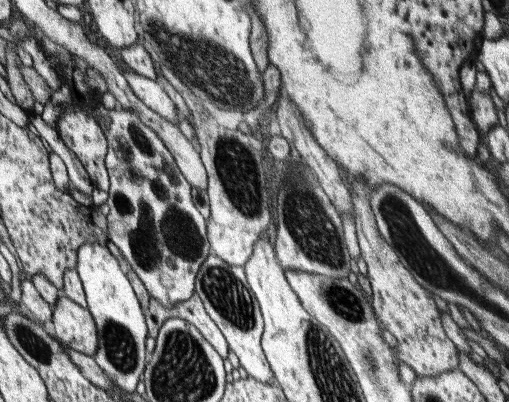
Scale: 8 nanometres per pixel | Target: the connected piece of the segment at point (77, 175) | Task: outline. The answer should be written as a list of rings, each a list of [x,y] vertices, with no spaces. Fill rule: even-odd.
[[[37,114],[31,116],[31,124],[33,124],[33,128],[37,128],[39,138],[45,138],[47,146],[51,146],[49,150],[51,150],[53,154],[57,154],[57,156],[65,162],[71,190],[77,190],[79,194],[91,198],[93,184],[91,184],[91,180],[89,180],[85,168],[83,168],[81,162],[77,160],[77,156],[75,156],[75,154],[63,144],[63,140],[59,138],[59,132],[57,132],[53,126],[47,126],[47,124],[41,120],[41,116],[37,116]]]

